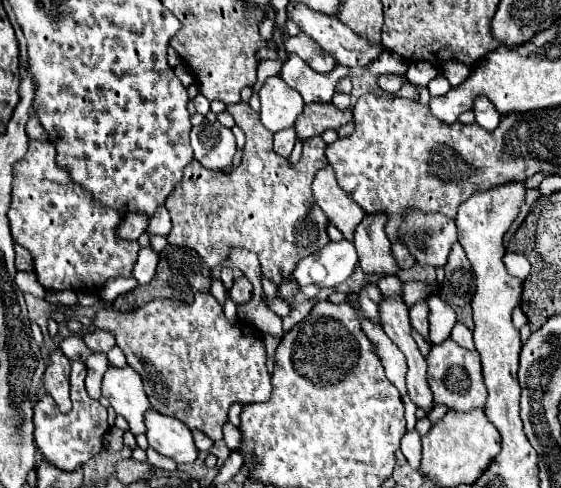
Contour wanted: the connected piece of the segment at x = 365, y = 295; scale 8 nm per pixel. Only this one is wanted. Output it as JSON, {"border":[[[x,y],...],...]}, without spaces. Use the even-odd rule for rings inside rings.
{"border":[[[366,283],[366,285],[358,291],[358,301],[360,301],[364,313],[366,313],[372,321],[376,321],[376,323],[380,323],[380,317],[378,317],[380,297],[382,297],[382,293],[380,293],[380,289],[378,289],[374,283]]]}

